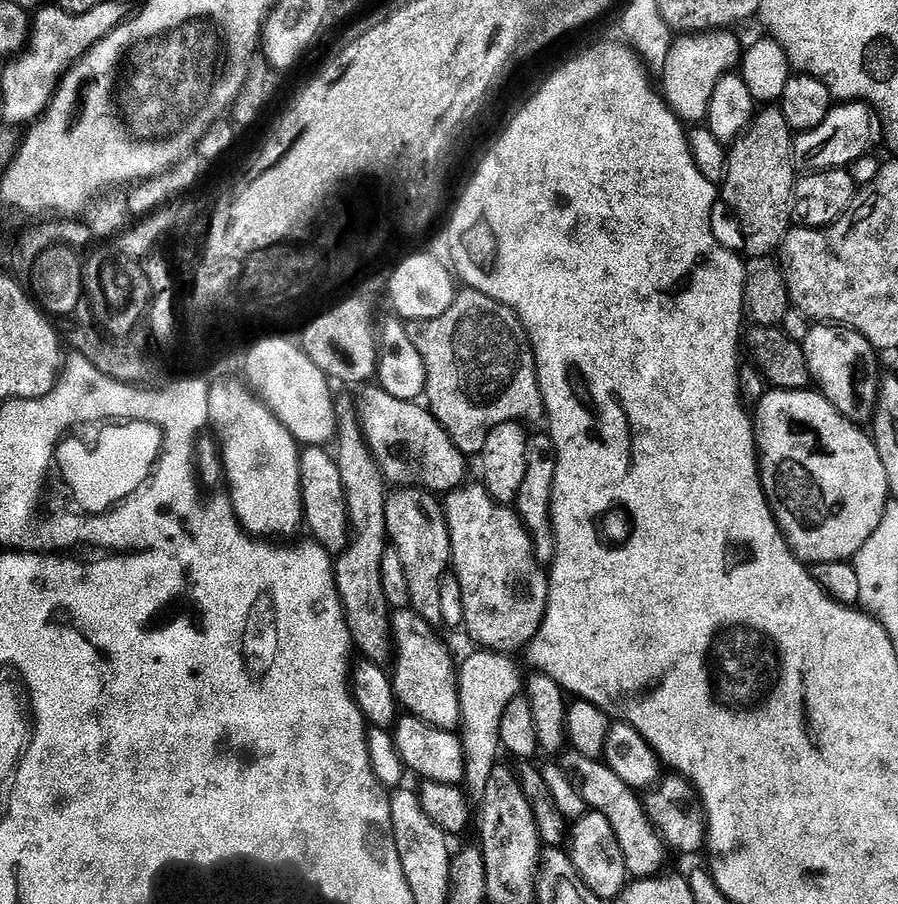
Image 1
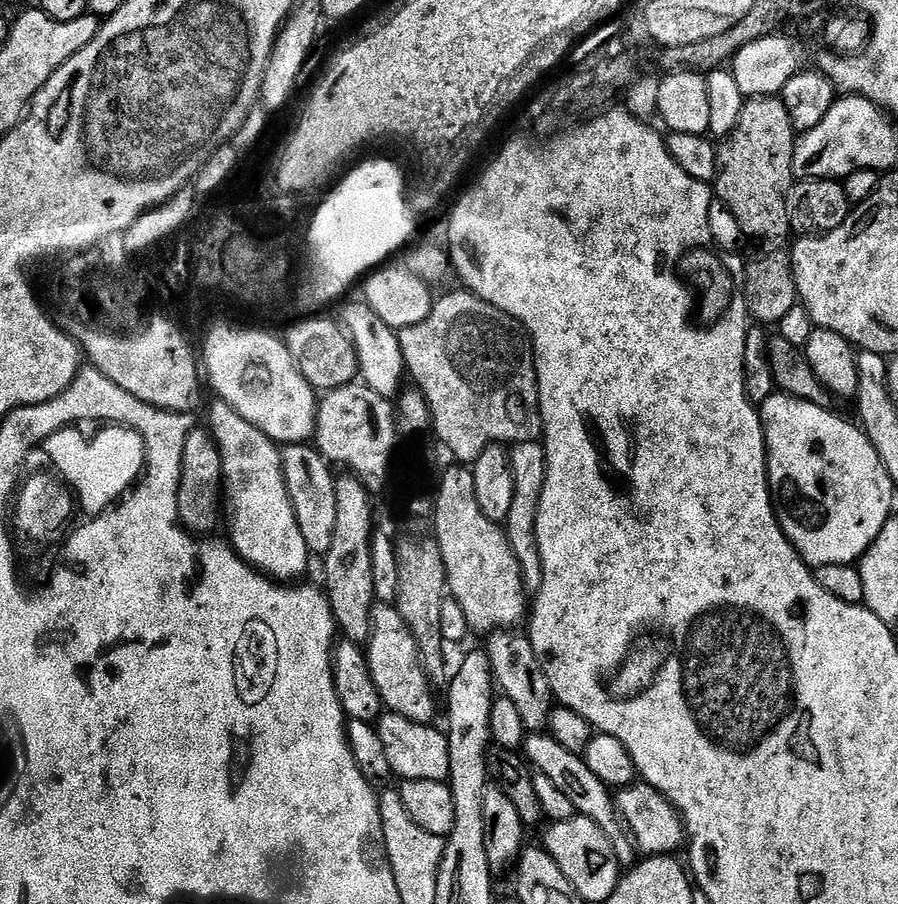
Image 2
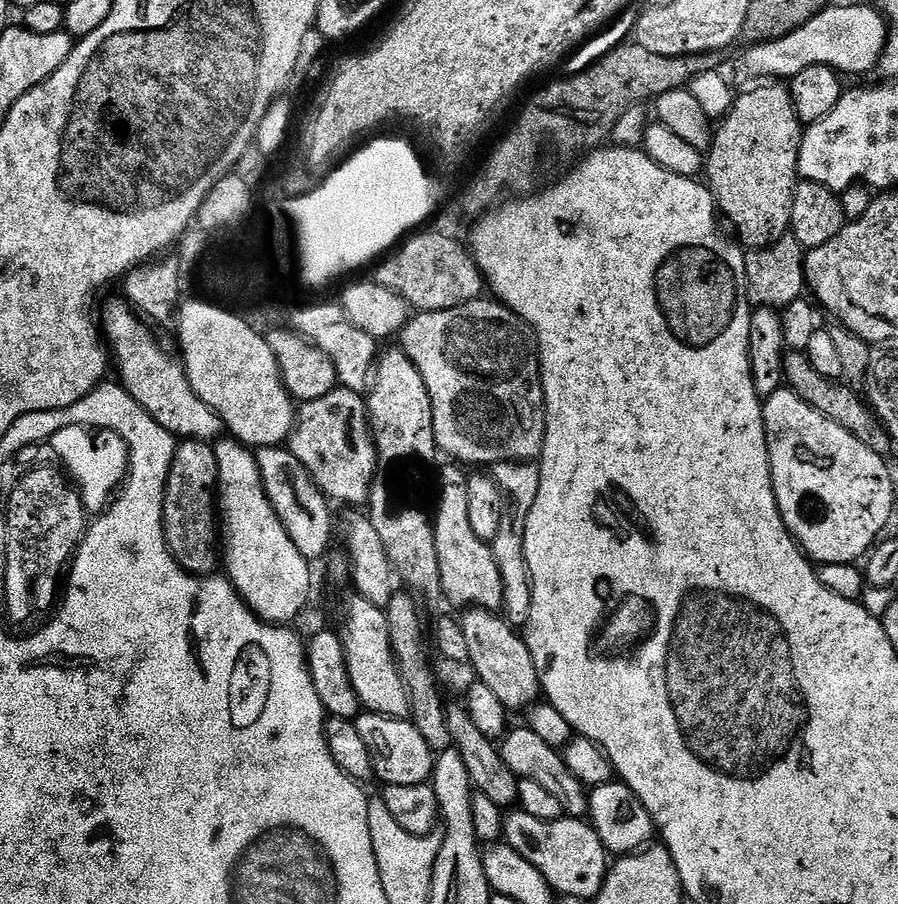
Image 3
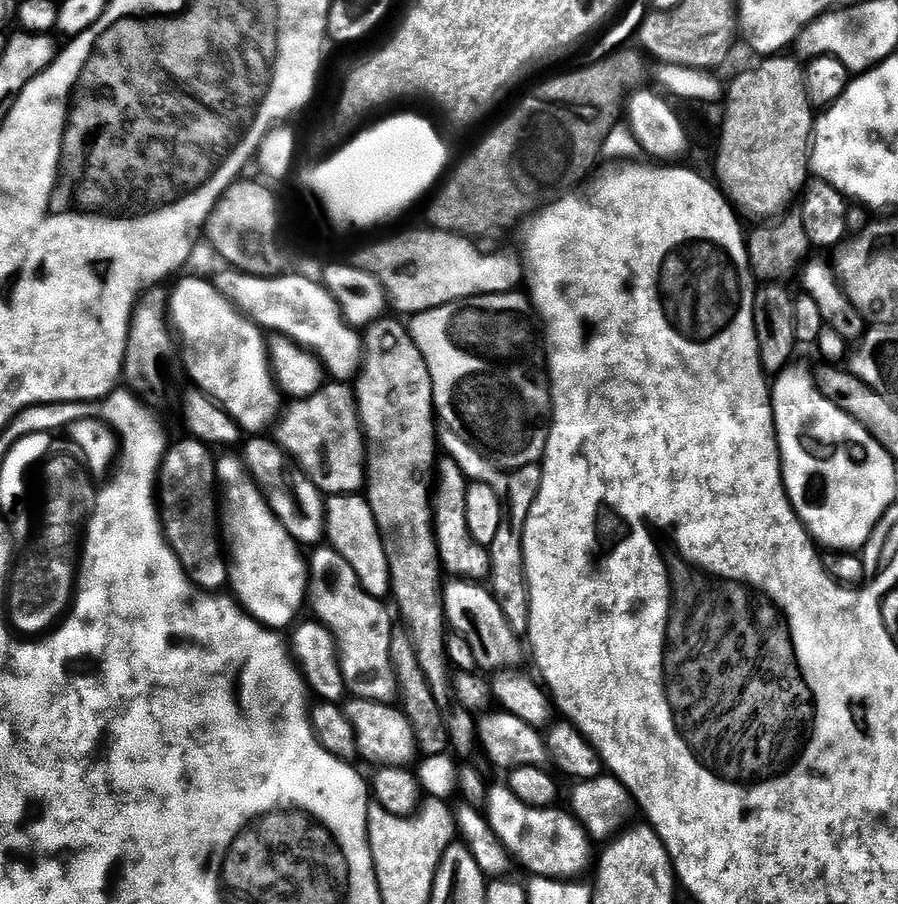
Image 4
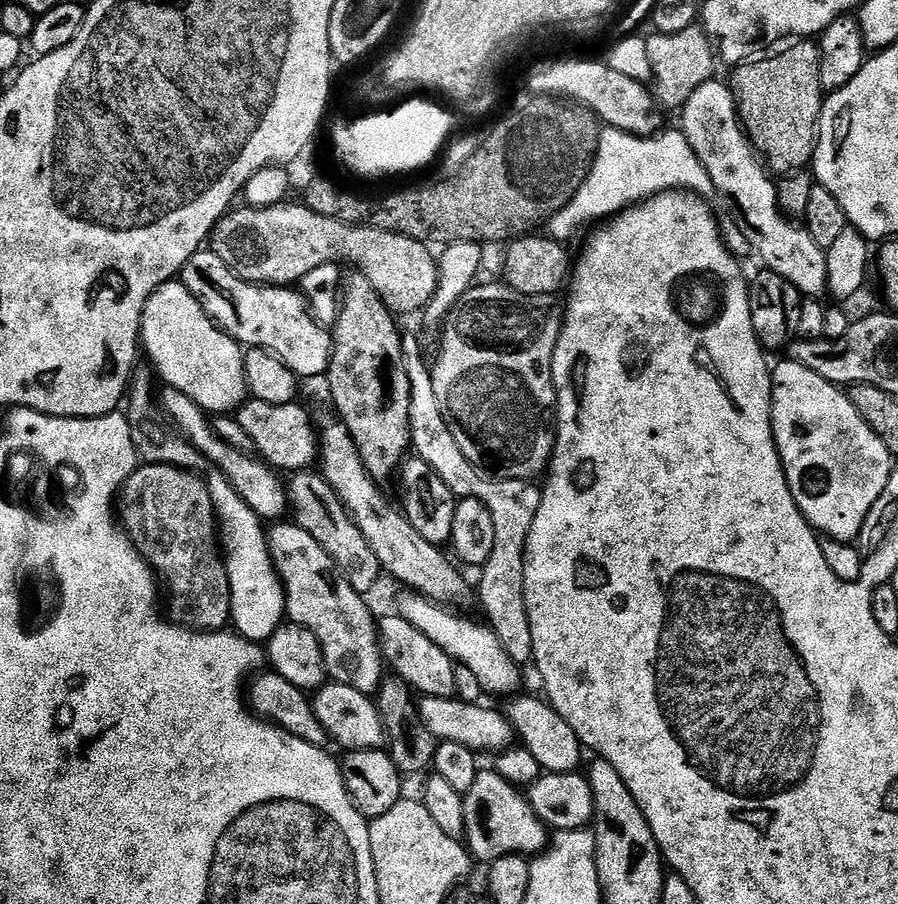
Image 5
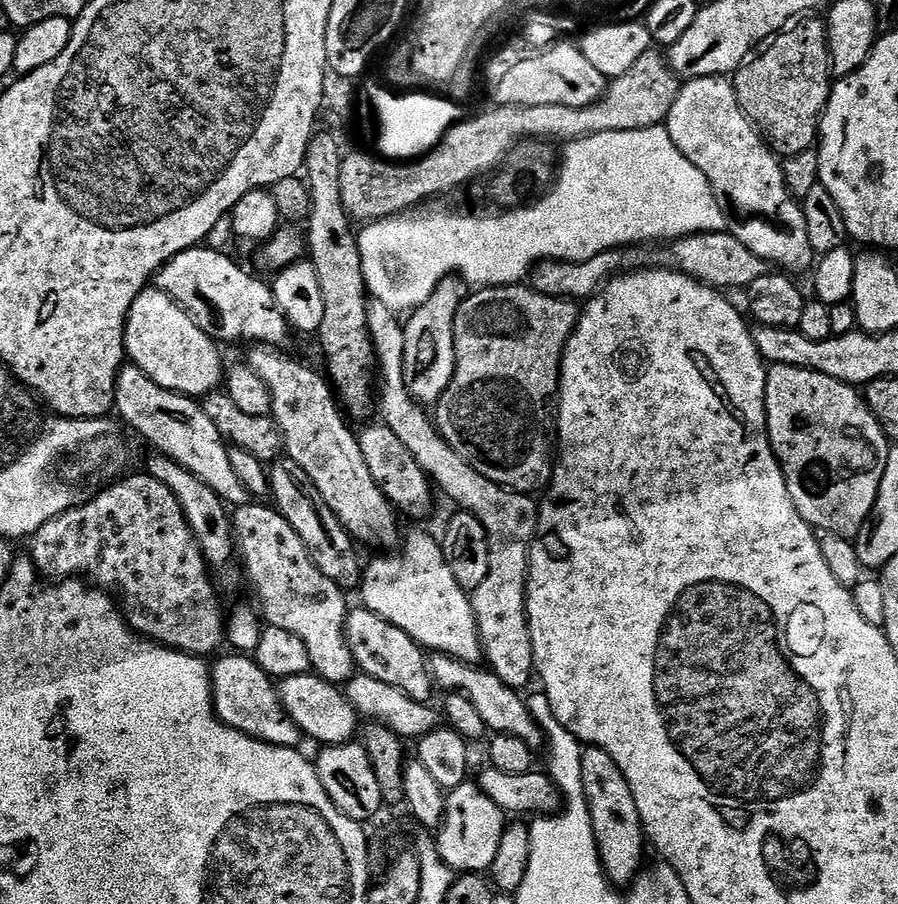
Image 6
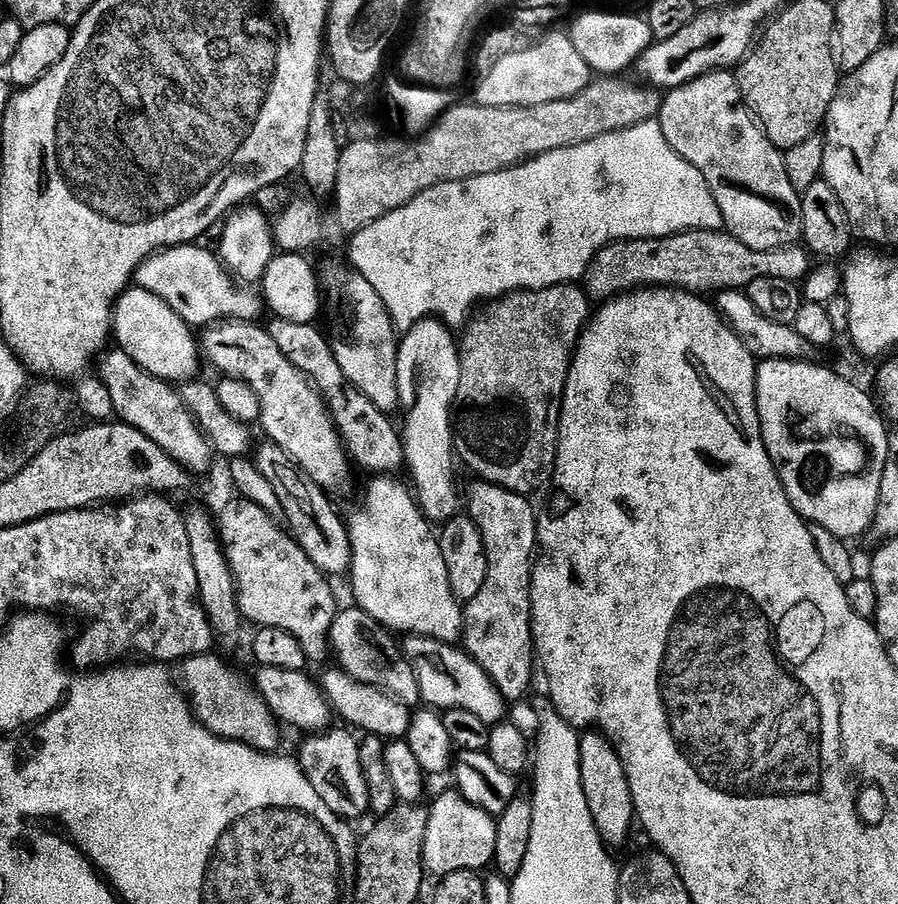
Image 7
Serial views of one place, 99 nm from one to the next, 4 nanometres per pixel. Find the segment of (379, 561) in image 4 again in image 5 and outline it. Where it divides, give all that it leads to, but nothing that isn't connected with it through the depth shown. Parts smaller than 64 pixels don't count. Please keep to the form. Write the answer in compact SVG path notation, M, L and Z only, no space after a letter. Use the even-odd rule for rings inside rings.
M300 470L287 481L287 497L291 515L294 514L295 523L299 524L314 542L326 550L326 554L332 559L335 571L339 573L355 592L368 594L368 591L379 582L382 577L382 569L378 558L370 550L370 546L360 537L359 530L354 527L348 518L348 513L340 506L335 492L323 475L312 473L312 470Z

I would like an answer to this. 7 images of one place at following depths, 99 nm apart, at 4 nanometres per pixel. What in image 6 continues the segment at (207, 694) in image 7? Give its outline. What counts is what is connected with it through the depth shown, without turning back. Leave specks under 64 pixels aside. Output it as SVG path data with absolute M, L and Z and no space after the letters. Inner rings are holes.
M248 654L224 656L217 664L211 665L212 704L216 707L216 717L226 726L238 730L255 740L261 740L285 749L296 748L302 740L300 727L280 701L277 681L258 666Z

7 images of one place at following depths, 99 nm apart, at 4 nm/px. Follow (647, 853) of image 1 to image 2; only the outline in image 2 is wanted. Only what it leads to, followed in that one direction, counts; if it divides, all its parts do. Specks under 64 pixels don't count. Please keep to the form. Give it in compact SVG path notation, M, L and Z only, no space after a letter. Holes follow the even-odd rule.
M551 734L529 735L523 741L522 752L529 765L536 772L546 774L546 778L550 778L558 790L561 790L562 794L566 794L575 813L590 817L610 838L611 844L615 848L616 857L622 866L630 866L635 863L636 848L633 843L630 843L629 835L624 833L619 812L616 811L613 793L607 784L603 783L598 776L595 776L581 755L574 754L569 749L562 747Z

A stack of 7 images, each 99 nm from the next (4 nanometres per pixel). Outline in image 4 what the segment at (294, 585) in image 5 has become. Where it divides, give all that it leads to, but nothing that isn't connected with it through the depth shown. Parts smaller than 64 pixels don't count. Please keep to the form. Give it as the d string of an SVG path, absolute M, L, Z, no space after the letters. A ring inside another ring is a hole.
M331 546L323 547L317 547L312 561L310 558L306 564L307 607L312 607L316 615L313 617L328 628L336 640L345 689L361 700L391 701L397 693L390 654L394 631L393 613L388 613L377 597L366 594L366 590L360 588L354 570L350 570L350 562L346 562L342 554L338 554Z

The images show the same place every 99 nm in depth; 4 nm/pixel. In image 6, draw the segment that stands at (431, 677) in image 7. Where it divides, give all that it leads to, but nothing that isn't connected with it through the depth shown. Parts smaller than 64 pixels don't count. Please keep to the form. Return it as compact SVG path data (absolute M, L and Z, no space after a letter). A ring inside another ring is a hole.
M439 654L431 657L430 671L433 681L439 687L441 684L444 690L455 690L468 696L470 702L474 702L474 706L478 706L478 714L482 714L482 722L486 722L486 726L493 733L522 738L522 742L529 744L533 750L545 747L546 737L533 718L525 697L517 689L506 686L506 682L502 682L502 678L498 678L495 672L485 670L480 666L463 664L462 661L456 660L452 656Z

